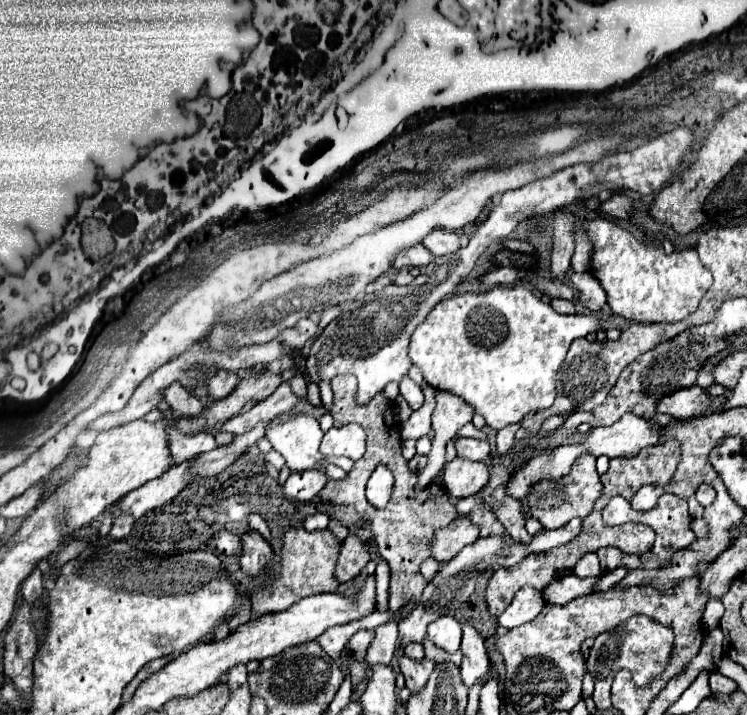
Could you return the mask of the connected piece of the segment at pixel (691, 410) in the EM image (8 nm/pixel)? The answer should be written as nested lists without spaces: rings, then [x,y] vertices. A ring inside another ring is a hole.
[[[692,386],[692,388],[676,390],[668,396],[664,396],[662,400],[658,400],[656,412],[686,420],[686,418],[698,418],[704,414],[718,412],[718,410],[722,410],[724,402],[726,400],[718,400],[718,404],[710,404],[710,400],[706,400],[706,396],[704,396],[704,390],[700,386]]]

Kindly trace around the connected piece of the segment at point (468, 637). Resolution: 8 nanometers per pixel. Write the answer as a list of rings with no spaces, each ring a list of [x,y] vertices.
[[[464,624],[462,626],[462,666],[460,666],[460,672],[462,672],[462,680],[464,684],[470,688],[474,686],[482,676],[486,676],[488,668],[490,668],[490,660],[488,660],[488,654],[486,654],[486,646],[484,646],[484,640],[482,636],[476,632],[474,626],[470,624]]]

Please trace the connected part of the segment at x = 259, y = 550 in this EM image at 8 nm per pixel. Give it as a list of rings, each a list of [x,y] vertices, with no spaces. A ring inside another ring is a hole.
[[[254,530],[242,534],[242,554],[240,554],[240,566],[248,574],[260,574],[272,564],[272,550],[270,544]]]

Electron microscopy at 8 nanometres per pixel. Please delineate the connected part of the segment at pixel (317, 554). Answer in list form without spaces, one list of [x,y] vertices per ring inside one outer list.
[[[284,528],[282,532],[282,562],[276,578],[272,582],[266,582],[258,586],[256,592],[252,592],[252,612],[256,614],[268,614],[286,610],[300,598],[306,598],[310,594],[322,594],[328,592],[328,588],[336,588],[338,580],[334,578],[336,562],[340,554],[340,542],[338,538],[326,528],[316,532],[306,532],[304,528]]]

